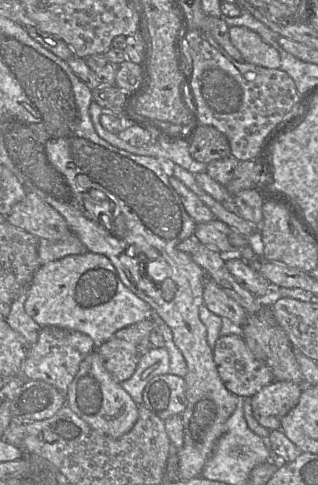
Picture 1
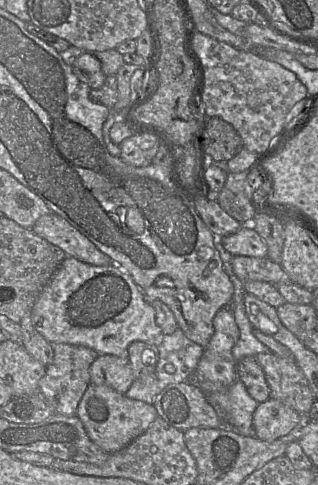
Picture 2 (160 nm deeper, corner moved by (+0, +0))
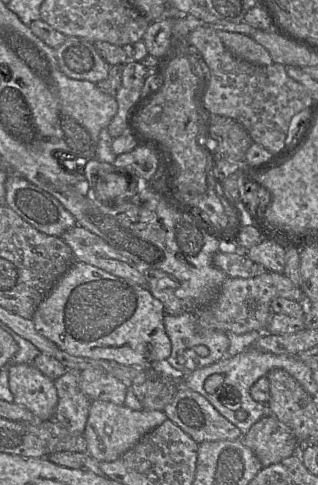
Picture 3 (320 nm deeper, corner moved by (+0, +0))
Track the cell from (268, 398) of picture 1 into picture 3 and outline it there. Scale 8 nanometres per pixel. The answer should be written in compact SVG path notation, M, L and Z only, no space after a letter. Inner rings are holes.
M269 413L257 421L241 440L263 467L278 463L299 451L299 442L291 429Z

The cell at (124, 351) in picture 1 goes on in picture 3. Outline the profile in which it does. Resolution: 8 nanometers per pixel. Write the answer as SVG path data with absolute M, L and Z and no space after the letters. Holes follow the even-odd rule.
M99 368L80 372L80 388L90 401L106 401L124 405L128 385Z

